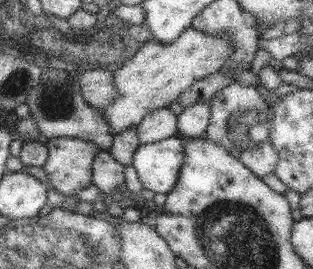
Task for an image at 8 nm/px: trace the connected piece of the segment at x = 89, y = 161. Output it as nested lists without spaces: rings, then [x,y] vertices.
[[[53,138],[47,145],[49,159],[42,168],[53,189],[66,199],[91,184],[93,158],[98,148],[86,140]]]

